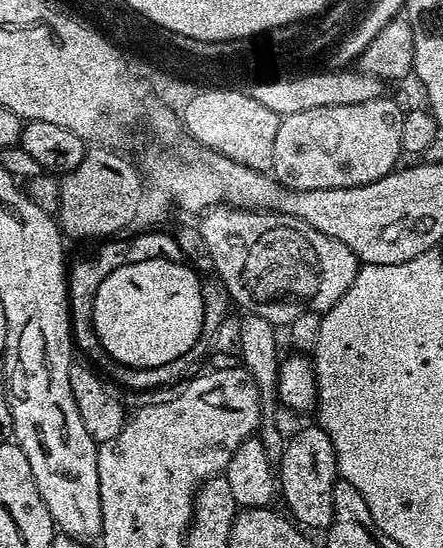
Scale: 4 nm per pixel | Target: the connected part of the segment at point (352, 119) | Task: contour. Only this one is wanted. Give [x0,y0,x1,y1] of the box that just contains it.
[271,97,405,191]

